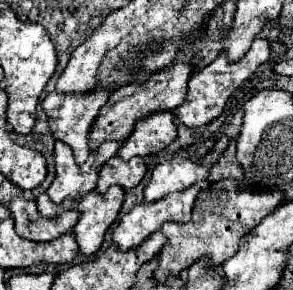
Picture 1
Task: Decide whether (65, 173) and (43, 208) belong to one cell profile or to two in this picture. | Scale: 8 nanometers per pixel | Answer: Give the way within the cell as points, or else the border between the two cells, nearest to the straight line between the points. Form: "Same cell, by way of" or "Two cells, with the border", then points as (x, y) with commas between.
Two cells, with the border (46, 192), (46, 194), (48, 194), (48, 196), (56, 204), (61, 204), (65, 199), (72, 199)

